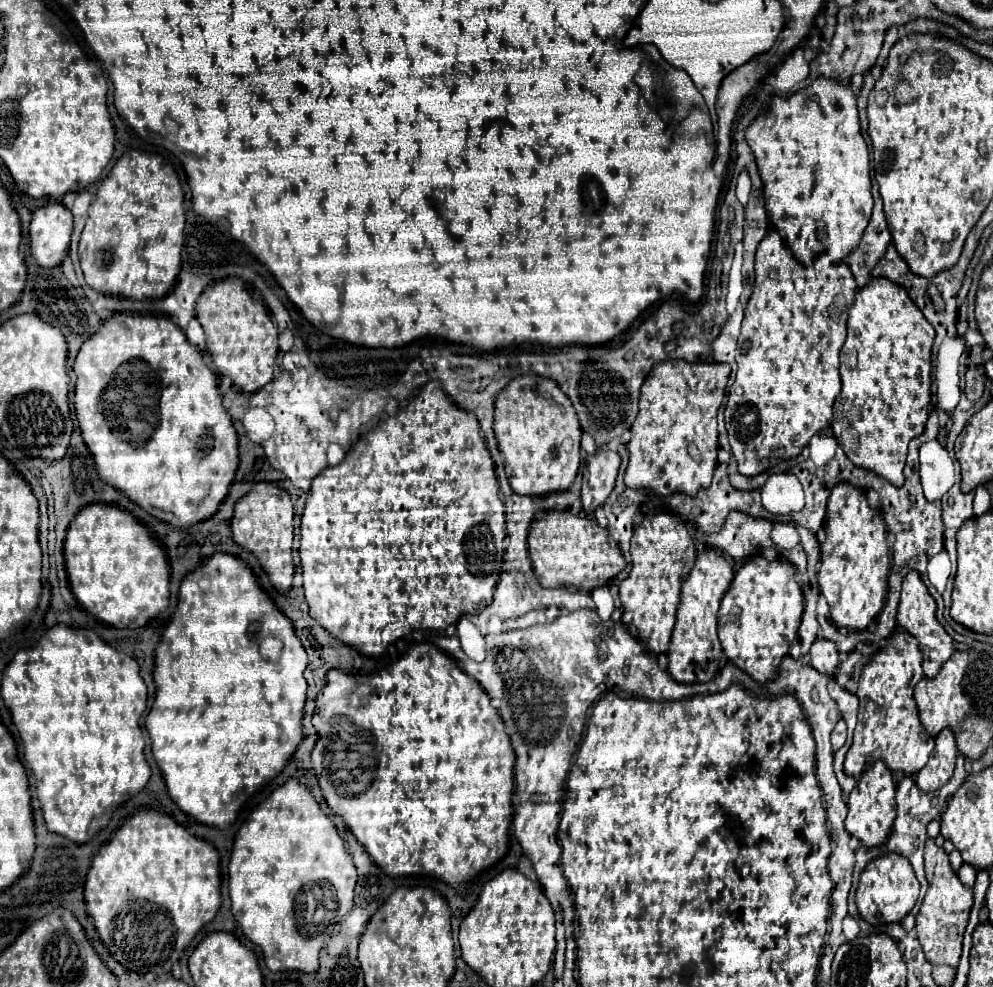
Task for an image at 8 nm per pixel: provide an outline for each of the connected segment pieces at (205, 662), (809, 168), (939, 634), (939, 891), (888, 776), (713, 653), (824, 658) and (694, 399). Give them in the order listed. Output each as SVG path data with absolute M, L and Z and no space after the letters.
M216 552L210 558L204 560L204 564L198 570L192 570L184 576L179 589L178 605L172 619L164 628L164 636L156 648L156 666L154 666L154 682L158 686L156 698L152 704L150 714L146 716L146 730L152 740L152 752L154 758L162 770L162 776L168 786L168 794L176 802L180 810L194 816L198 822L216 826L216 828L228 828L234 820L238 810L242 808L244 800L254 794L262 784L272 780L286 764L286 760L292 756L296 746L302 740L302 710L306 702L306 680L304 670L308 666L308 654L304 654L304 646L300 646L300 638L296 638L296 632L292 630L292 622L286 614L280 614L276 610L276 604L272 598L260 588L252 568L238 556Z
M816 78L810 88L788 98L772 96L770 104L762 106L760 114L746 128L746 142L756 156L758 172L764 182L770 222L786 238L784 242L794 258L810 266L816 254L828 250L832 262L842 262L860 242L872 214L870 156L866 140L860 134L856 96L850 84L832 78Z
M910 570L904 578L902 584L902 594L900 594L900 606L898 606L898 624L904 626L920 644L920 652L922 652L922 668L924 674L928 678L936 676L940 666L952 656L954 652L954 640L946 634L946 630L942 628L942 624L936 618L936 602L930 596L926 584L922 582L920 574L916 574L916 570Z
M934 838L926 840L924 860L926 860L928 892L916 916L916 936L922 944L926 958L932 964L948 964L956 968L960 960L960 952L962 952L962 934L968 926L968 916L972 908L972 888L960 882L958 874L954 872L948 860L948 852L944 848L938 848Z
M874 762L864 774L858 778L856 790L848 796L848 816L846 816L846 830L858 838L864 846L878 846L882 844L890 830L896 816L896 802L894 802L896 784L892 772L884 766L884 762Z
M714 548L698 552L696 562L682 582L682 600L676 614L676 626L672 630L672 642L668 648L668 672L676 682L710 682L724 662L724 650L716 636L716 618L720 598L728 590L734 578L734 564Z
M818 638L810 648L810 664L824 674L836 674L836 668L840 664L838 660L838 648L834 642L826 638Z
M658 362L652 366L650 374L642 384L640 394L640 410L632 424L632 438L628 442L630 462L626 468L624 482L630 488L652 488L660 496L668 496L672 492L696 494L700 488L710 486L712 472L718 452L718 430L716 430L716 414L726 396L726 384L730 376L730 366L720 362Z

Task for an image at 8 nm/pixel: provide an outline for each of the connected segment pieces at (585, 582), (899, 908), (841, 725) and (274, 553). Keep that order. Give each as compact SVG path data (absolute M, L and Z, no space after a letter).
M548 510L548 518L536 520L528 532L528 552L534 574L544 588L576 586L586 592L610 582L626 566L618 542L610 538L608 528L600 528L594 518L572 514L570 510Z
M884 854L866 864L860 874L860 884L856 890L858 914L872 922L900 922L916 904L920 892L920 884L914 876L912 864L902 854Z
M838 720L836 728L832 732L832 748L838 750L838 748L844 746L844 742L846 742L846 722L844 720Z
M256 482L252 490L236 502L234 516L230 520L234 540L260 560L262 568L270 576L270 582L280 592L286 592L292 586L292 576L294 576L292 518L294 518L294 510L292 510L290 494L284 488L280 488L276 482Z

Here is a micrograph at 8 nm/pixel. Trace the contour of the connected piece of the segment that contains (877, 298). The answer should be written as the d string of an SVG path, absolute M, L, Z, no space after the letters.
M872 278L864 288L860 288L856 292L854 304L850 308L848 314L848 338L842 346L840 352L840 378L842 378L842 394L838 400L838 406L834 406L834 418L832 418L832 430L834 436L838 440L838 444L842 446L842 450L846 452L846 456L856 464L856 466L864 466L880 476L884 476L886 480L890 480L894 486L902 486L904 484L904 462L906 462L906 450L908 450L908 442L914 436L920 436L924 432L926 426L926 418L928 418L928 410L930 410L930 396L932 396L932 344L934 344L934 330L932 326L928 326L928 320L924 318L924 314L920 314L920 310L916 310L916 304L908 298L906 290L900 290L900 286L896 286L894 282L888 282L888 278Z

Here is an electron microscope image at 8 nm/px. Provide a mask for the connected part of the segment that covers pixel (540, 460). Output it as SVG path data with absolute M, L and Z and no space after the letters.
M520 376L496 396L494 434L504 456L506 474L516 494L544 496L566 490L580 464L580 422L570 398L550 378Z

